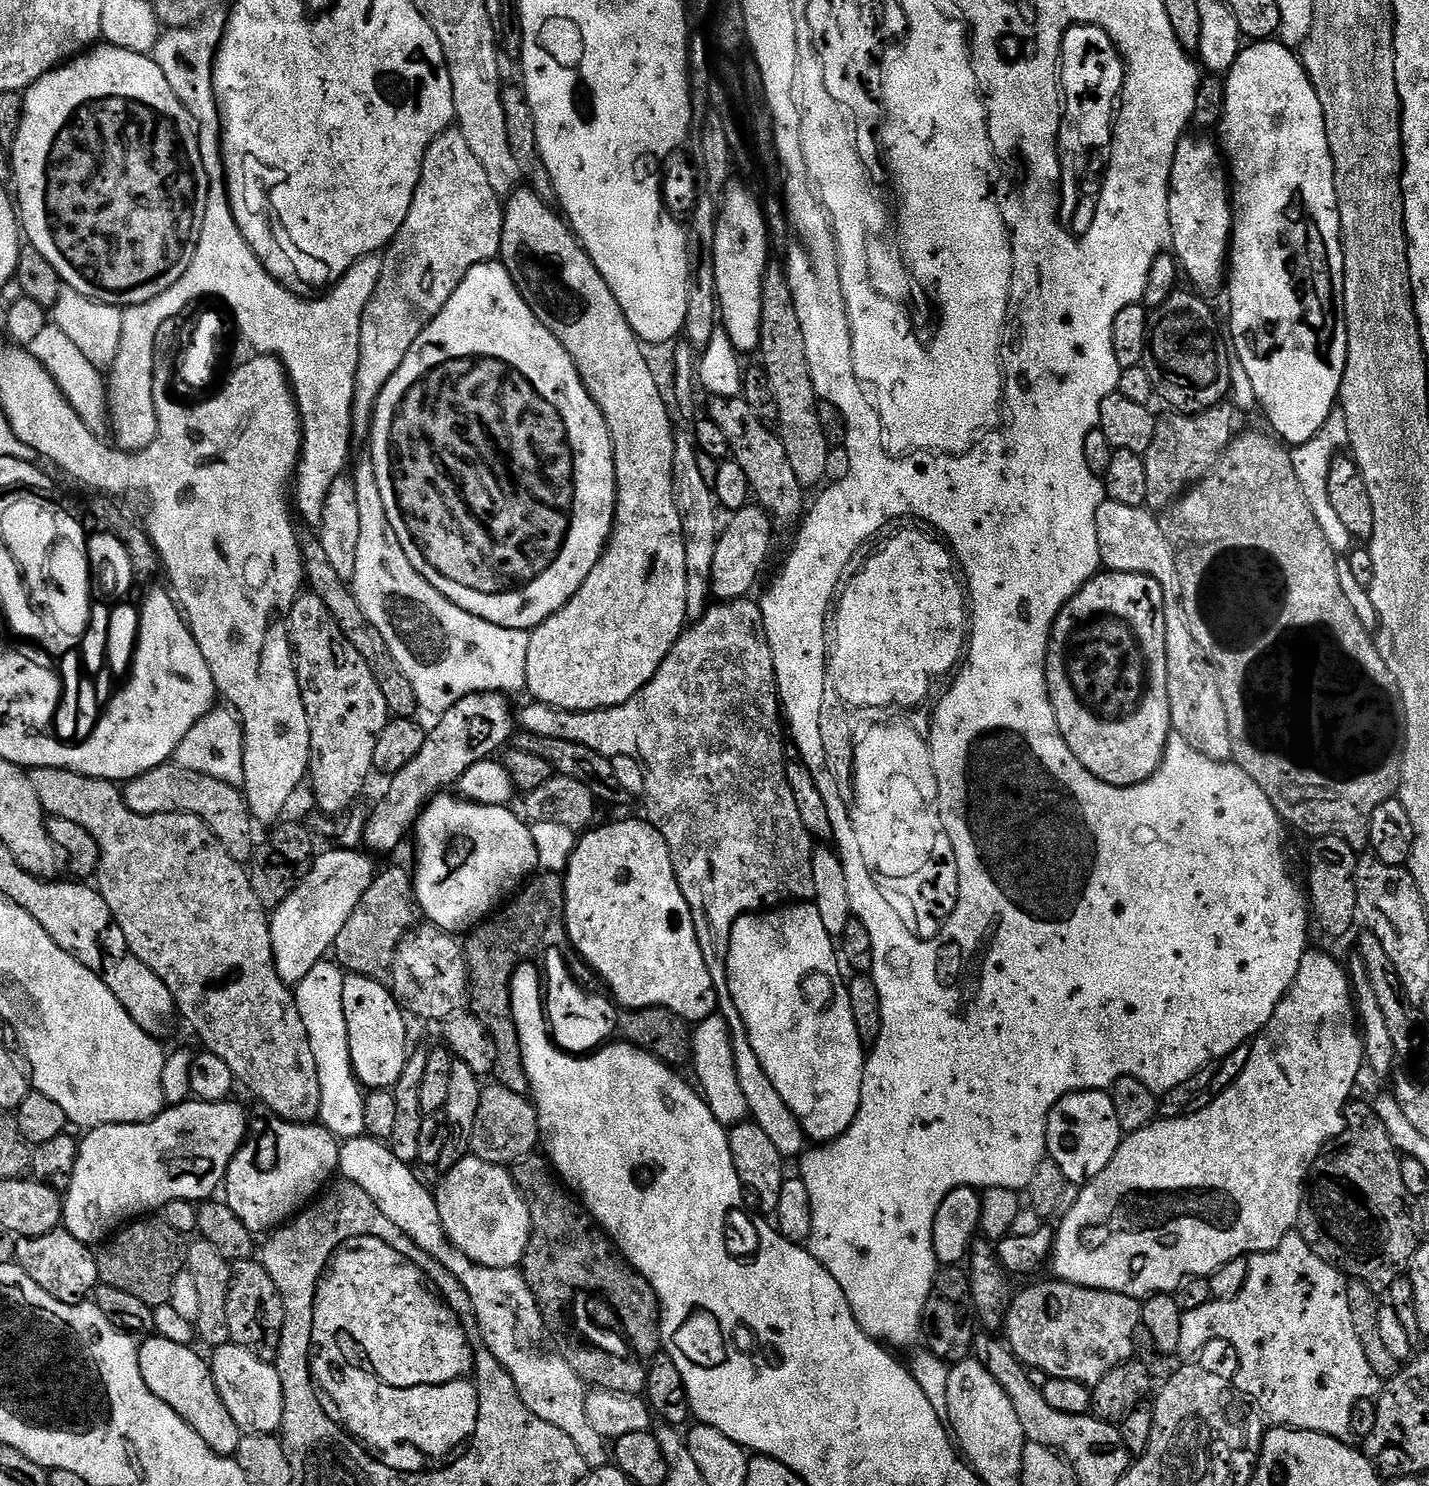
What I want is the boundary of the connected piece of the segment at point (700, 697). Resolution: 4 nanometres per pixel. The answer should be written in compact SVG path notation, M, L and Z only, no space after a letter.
M741 598L738 600L726 600L723 602L716 602L711 605L705 611L704 617L701 620L695 621L691 626L685 627L684 633L678 638L678 642L674 642L674 646L670 650L670 654L666 654L666 658L662 662L662 666L658 666L658 670L654 674L654 678L650 678L650 682L646 682L646 686L642 686L642 690L638 690L638 694L634 694L634 698L630 698L626 702L622 702L622 706L614 706L613 708L603 708L602 710L594 710L593 712L567 712L561 708L551 708L545 704L538 704L535 702L528 702L528 705L521 710L520 716L518 712L518 724L523 731L529 732L530 734L538 734L542 738L566 738L566 742L574 742L575 744L584 744L590 750L594 750L598 754L602 754L606 757L613 756L629 756L634 758L642 766L644 771L644 777L646 778L646 790L644 791L642 797L642 803L644 803L644 808L648 813L646 813L646 819L649 824L653 824L658 830L658 834L662 834L662 838L666 838L666 846L670 846L670 858L674 862L674 874L678 878L678 886L682 890L682 894L686 898L686 902L690 906L690 914L694 918L694 926L696 927L696 933L698 934L698 946L702 946L702 958L706 958L706 970L710 970L710 978L714 982L716 987L716 998L718 1001L718 1012L719 1015L724 1017L725 1023L728 1024L728 1031L732 1034L732 1053L734 1054L734 1066L736 1067L736 1073L738 1074L738 1086L742 1086L742 1094L746 1094L746 1106L748 1107L748 1116L750 1117L751 1123L762 1126L762 1131L770 1137L770 1143L773 1144L778 1150L778 1154L785 1158L799 1158L804 1155L806 1151L806 1137L804 1131L802 1130L798 1118L790 1110L790 1106L786 1106L786 1102L782 1102L782 1098L778 1094L778 1090L774 1090L774 1082L770 1082L770 1078L766 1078L766 1070L762 1070L762 1066L758 1062L758 1058L754 1054L754 1050L750 1046L748 1041L748 1035L746 1034L746 1026L742 1021L740 1021L740 1015L738 1010L734 1006L732 1001L732 996L728 993L728 943L730 942L730 934L732 933L732 924L740 916L747 916L754 912L762 912L765 910L771 910L777 906L787 905L789 902L808 902L814 897L814 876L812 874L812 853L814 851L814 839L810 833L807 832L805 826L802 824L801 815L798 814L797 803L794 802L794 793L790 788L790 784L787 781L787 763L786 757L784 758L784 740L786 744L786 736L782 731L782 705L780 703L780 694L776 686L776 671L774 670L774 658L770 654L770 642L766 638L764 633L764 619L762 618L762 610L760 609L759 603L752 598Z

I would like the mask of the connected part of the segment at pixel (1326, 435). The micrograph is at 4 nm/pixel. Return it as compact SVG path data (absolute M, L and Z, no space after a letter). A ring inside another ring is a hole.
M1333 410L1330 418L1326 418L1322 430L1318 430L1318 434L1310 438L1310 442L1297 444L1291 449L1294 474L1298 474L1298 486L1302 486L1302 494L1306 494L1306 502L1310 502L1310 510L1314 510L1314 518L1318 518L1318 526L1322 526L1322 534L1326 534L1326 542L1330 542L1330 546L1338 554L1347 553L1353 547L1354 539L1350 531L1342 526L1337 511L1330 506L1327 479L1330 478L1331 464L1347 448L1346 414Z

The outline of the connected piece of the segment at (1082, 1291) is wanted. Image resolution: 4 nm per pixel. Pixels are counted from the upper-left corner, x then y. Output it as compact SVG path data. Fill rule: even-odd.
M1048 1278L1045 1284L1032 1284L1015 1293L1006 1309L1002 1325L1003 1339L1020 1363L1028 1368L1044 1370L1046 1377L1070 1378L1074 1382L1094 1386L1110 1370L1133 1359L1134 1330L1142 1323L1142 1304L1135 1296L1118 1294L1110 1290L1083 1288L1077 1284L1065 1284L1062 1280Z

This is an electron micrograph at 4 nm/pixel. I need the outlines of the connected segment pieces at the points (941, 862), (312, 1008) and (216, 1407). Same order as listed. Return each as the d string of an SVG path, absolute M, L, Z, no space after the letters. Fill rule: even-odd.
M939 821L933 836L932 851L928 859L920 868L912 873L905 873L904 876L888 876L888 873L876 868L872 875L880 892L888 892L892 896L888 904L896 904L900 908L900 917L906 926L920 940L932 940L942 930L942 926L950 918L950 914L956 909L958 902L958 862L954 858L954 846L950 846L950 838L946 834L944 824Z
M321 962L314 966L314 970L310 970L310 974L306 974L306 978L302 978L300 984L295 985L296 1005L298 1006L298 1014L302 1014L302 1022L306 1025L306 1034L310 1038L310 1050L314 1050L314 1066L318 1070L318 1086L322 1086L322 1106L320 1107L319 1123L329 1128L341 1141L353 1140L359 1136L365 1135L364 1127L366 1126L366 1114L364 1113L365 1089L359 1080L356 1079L352 1072L352 1059L350 1058L350 1034L346 1034L346 1014L342 1010L342 986L344 985L344 977L346 973L339 964L335 962Z
M158 1335L147 1337L139 1345L138 1366L142 1370L142 1378L146 1386L174 1414L178 1414L186 1423L195 1430L198 1438L214 1450L214 1454L235 1457L238 1446L240 1445L240 1427L230 1418L230 1410L226 1410L226 1402L218 1394L218 1386L212 1377L212 1365L207 1359L204 1360L195 1352L195 1347L178 1342L170 1342L166 1338Z

